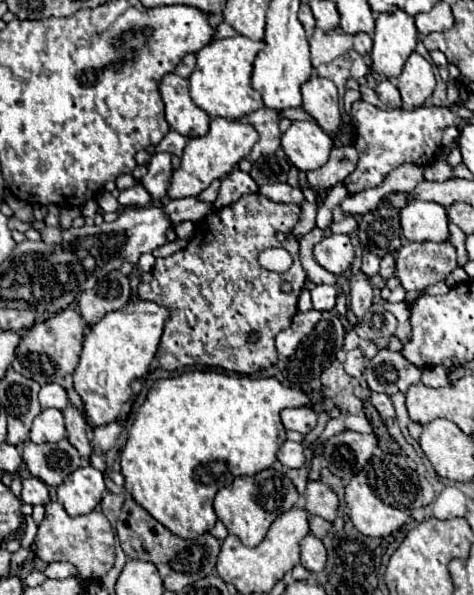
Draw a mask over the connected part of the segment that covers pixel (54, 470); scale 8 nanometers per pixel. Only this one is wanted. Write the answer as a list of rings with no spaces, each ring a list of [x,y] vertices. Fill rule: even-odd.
[[[67,438],[55,444],[35,444],[27,440],[23,444],[23,460],[29,472],[47,486],[61,486],[67,474],[83,466],[79,452],[67,442]]]

